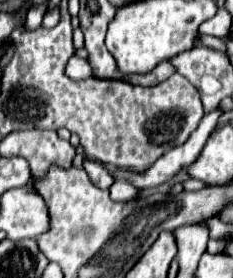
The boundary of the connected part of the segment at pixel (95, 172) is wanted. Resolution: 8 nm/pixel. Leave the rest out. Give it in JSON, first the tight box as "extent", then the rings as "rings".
{"extent":[83,159,113,187],"rings":[[[85,159],[83,161],[83,169],[87,171],[87,175],[91,177],[91,181],[95,181],[95,185],[101,185],[101,187],[111,187],[113,185],[113,175],[111,175],[111,171],[105,167],[105,165],[101,165],[99,161],[89,161],[89,159]]]}

